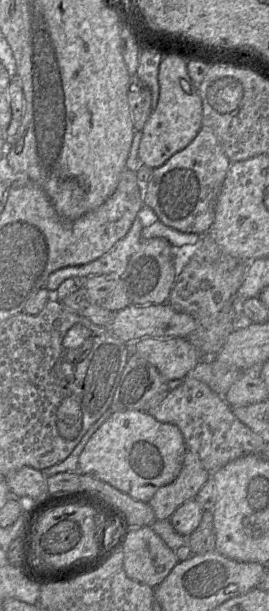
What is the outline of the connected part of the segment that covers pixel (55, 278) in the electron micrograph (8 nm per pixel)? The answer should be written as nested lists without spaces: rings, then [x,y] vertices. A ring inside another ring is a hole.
[[[137,215],[127,234],[107,253],[88,264],[54,271],[49,275],[45,288],[49,291],[56,291],[59,285],[68,278],[88,279],[100,275],[115,275],[122,278],[131,256],[142,240],[142,230],[143,227]]]

